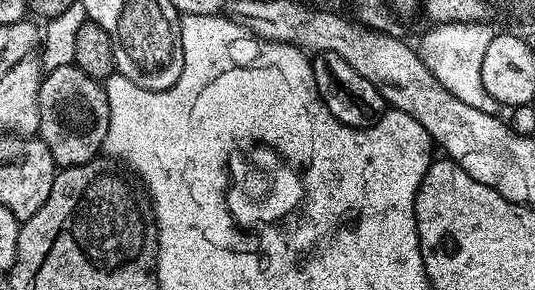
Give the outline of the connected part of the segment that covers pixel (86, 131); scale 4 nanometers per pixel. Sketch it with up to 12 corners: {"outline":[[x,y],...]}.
{"outline":[[72,63],[44,73],[40,139],[70,168],[103,144],[102,85]]}

